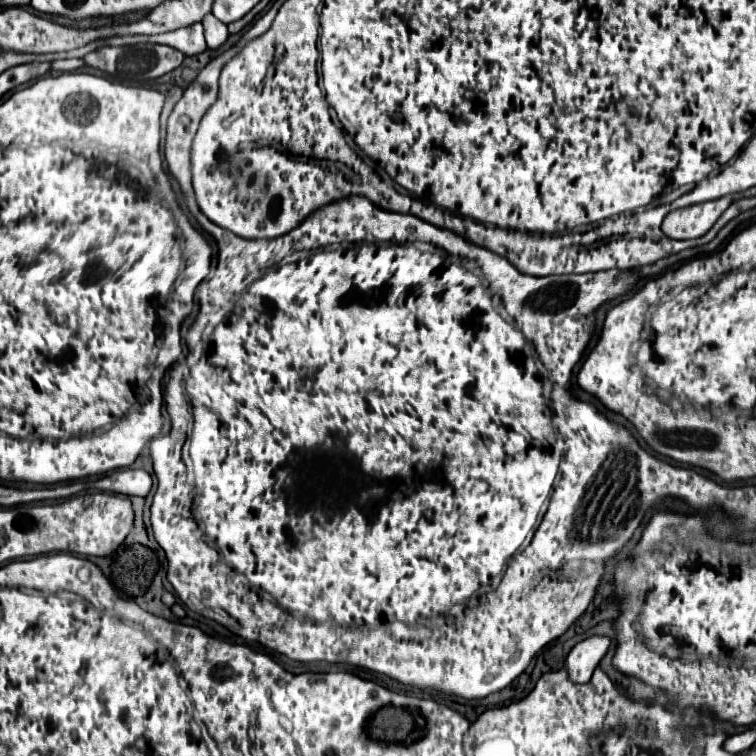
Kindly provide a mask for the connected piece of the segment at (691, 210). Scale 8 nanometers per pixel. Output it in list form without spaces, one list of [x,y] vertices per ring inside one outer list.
[[[735,192],[735,196],[721,196],[719,200],[699,202],[699,204],[669,212],[663,220],[661,230],[673,240],[699,238],[715,224],[721,212],[739,198],[745,198],[745,196],[741,196],[741,192]]]

